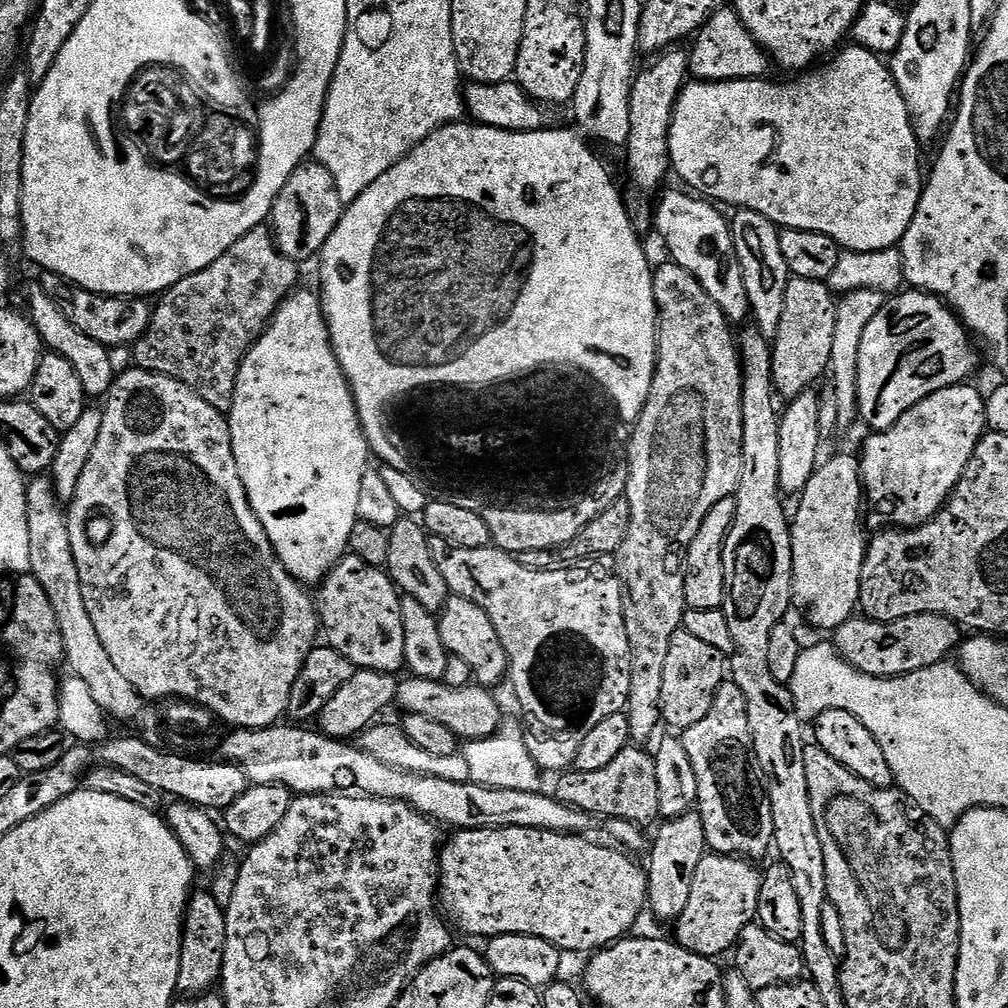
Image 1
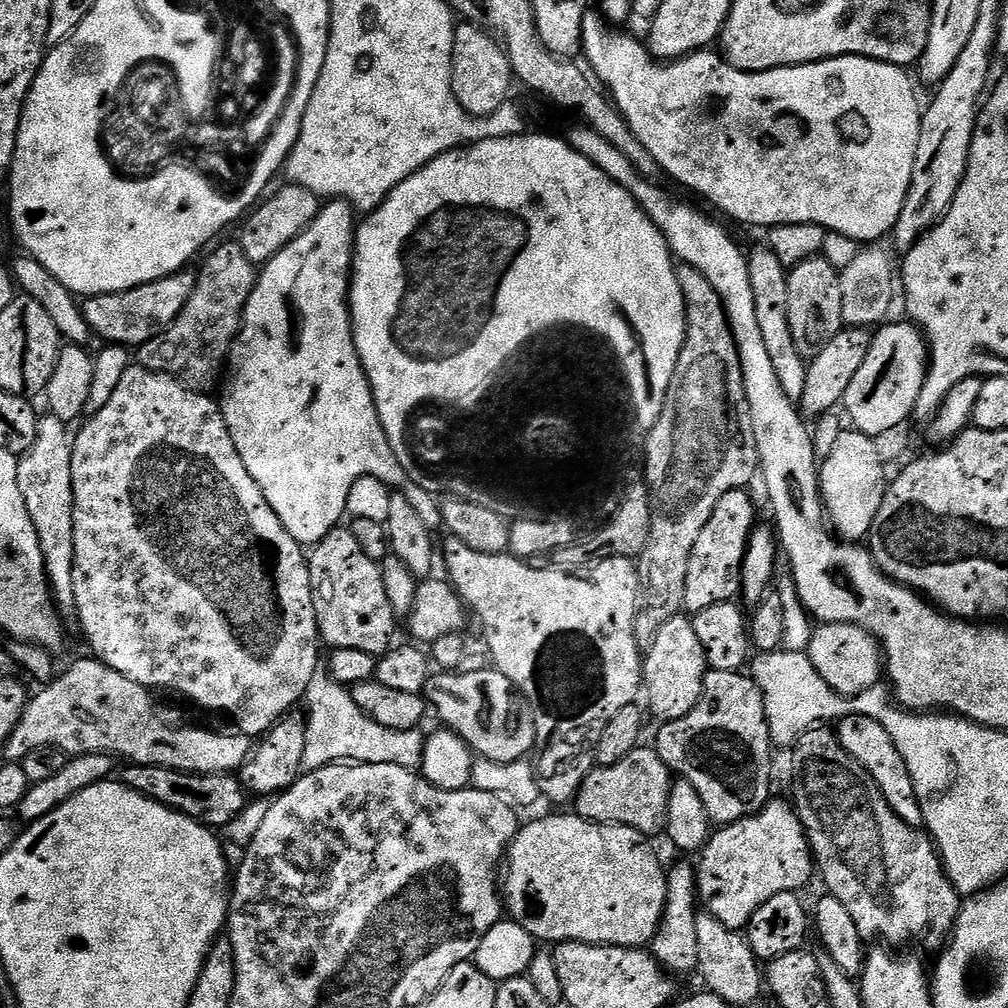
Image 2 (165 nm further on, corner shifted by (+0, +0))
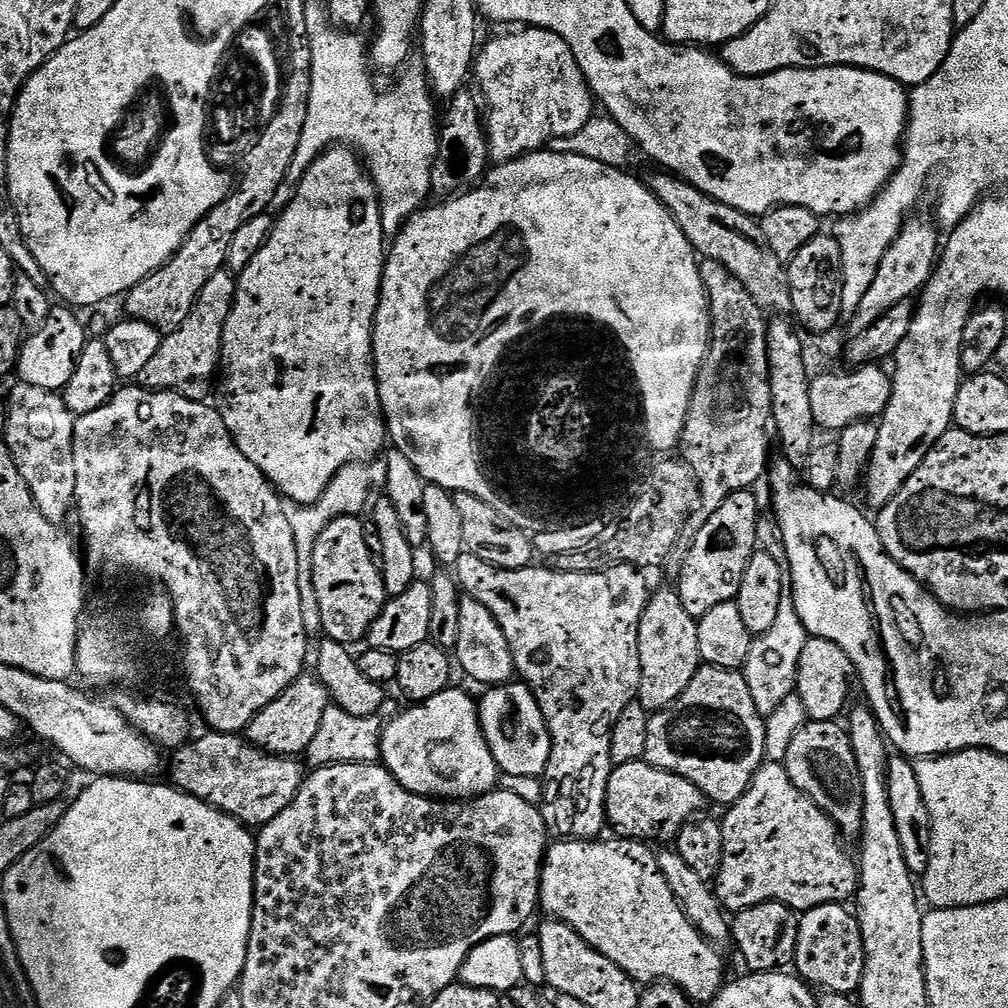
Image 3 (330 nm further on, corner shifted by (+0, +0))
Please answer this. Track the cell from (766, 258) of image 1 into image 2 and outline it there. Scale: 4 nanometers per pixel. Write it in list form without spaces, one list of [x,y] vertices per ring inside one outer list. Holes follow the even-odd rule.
[[[760,246],[748,256],[748,269],[750,270],[750,287],[754,290],[754,307],[758,314],[758,323],[762,330],[762,339],[766,341],[774,371],[778,373],[778,382],[782,390],[786,390],[786,398],[799,402],[802,392],[806,390],[806,370],[808,365],[802,354],[798,354],[798,346],[794,346],[794,334],[790,334],[790,305],[788,301],[788,272],[774,258],[774,254],[767,246]]]

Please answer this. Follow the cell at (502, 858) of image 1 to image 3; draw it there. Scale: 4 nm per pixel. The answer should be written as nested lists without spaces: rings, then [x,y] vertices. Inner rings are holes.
[[[560,838],[549,847],[544,859],[544,867],[541,869],[540,875],[540,902],[539,907],[548,911],[549,917],[560,920],[564,924],[569,924],[582,939],[594,950],[598,950],[606,958],[610,958],[610,962],[618,965],[623,972],[627,972],[633,980],[644,986],[651,986],[657,982],[671,982],[677,987],[683,989],[688,995],[688,999],[697,1005],[707,1006],[720,992],[726,983],[726,975],[724,976],[724,964],[720,961],[720,956],[716,953],[717,945],[713,941],[708,940],[701,934],[695,926],[690,923],[684,913],[684,907],[678,902],[678,898],[674,896],[674,890],[670,888],[662,870],[660,869],[660,861],[657,853],[651,852],[647,843],[638,840],[629,840],[627,838],[611,838],[612,840],[604,840],[605,838],[597,838],[595,840],[569,840]]]

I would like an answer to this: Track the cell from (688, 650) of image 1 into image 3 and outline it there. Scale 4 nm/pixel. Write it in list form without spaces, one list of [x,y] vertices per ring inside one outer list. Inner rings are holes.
[[[664,588],[661,592],[653,591],[648,597],[648,605],[640,619],[640,633],[638,634],[638,648],[640,650],[640,691],[639,703],[655,714],[671,708],[677,698],[690,686],[694,674],[702,667],[700,651],[698,650],[698,620],[692,616],[686,606],[682,606],[679,591]]]

